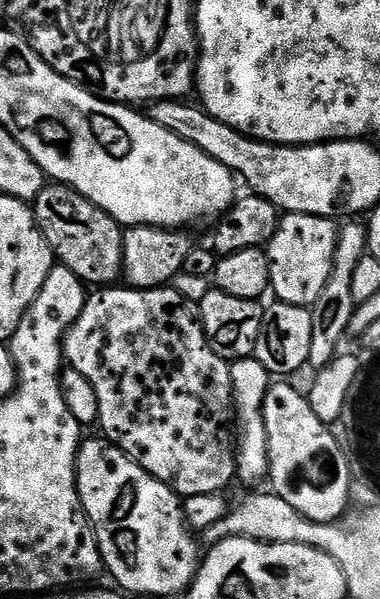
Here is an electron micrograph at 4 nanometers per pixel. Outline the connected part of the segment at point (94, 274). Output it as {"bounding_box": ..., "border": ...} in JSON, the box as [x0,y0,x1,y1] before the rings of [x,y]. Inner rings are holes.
{"bounding_box":[32,184,126,288],"border":[[[47,184],[32,203],[34,218],[55,259],[67,266],[81,282],[106,288],[124,274],[126,249],[122,246],[123,227],[108,212],[92,204],[70,186]]]}

